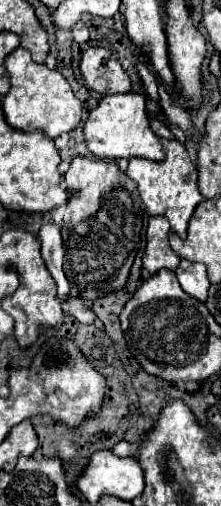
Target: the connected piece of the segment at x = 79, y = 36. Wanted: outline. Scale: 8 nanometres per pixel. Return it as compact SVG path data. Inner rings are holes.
M82 21L75 24L72 28L72 34L74 41L79 44L85 43L90 39L89 29Z

